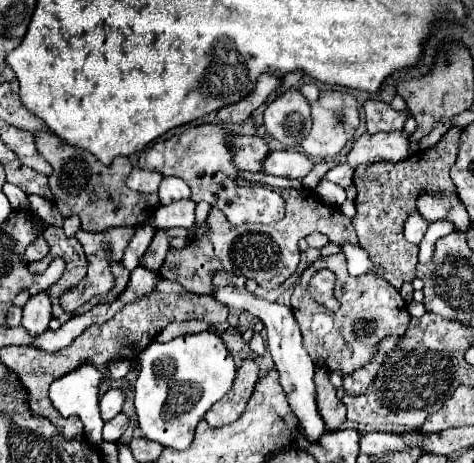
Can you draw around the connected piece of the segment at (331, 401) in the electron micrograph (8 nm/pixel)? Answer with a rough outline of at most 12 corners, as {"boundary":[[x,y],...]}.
{"boundary":[[323,364],[315,372],[317,410],[327,432],[345,422],[337,398]]}

